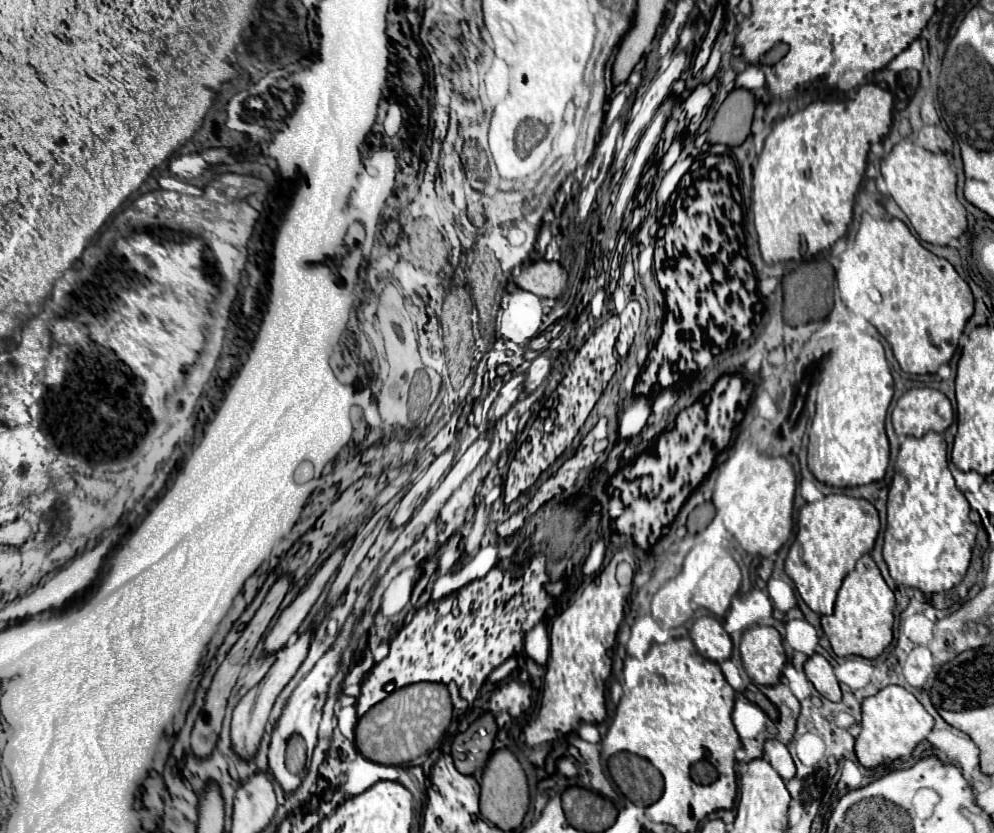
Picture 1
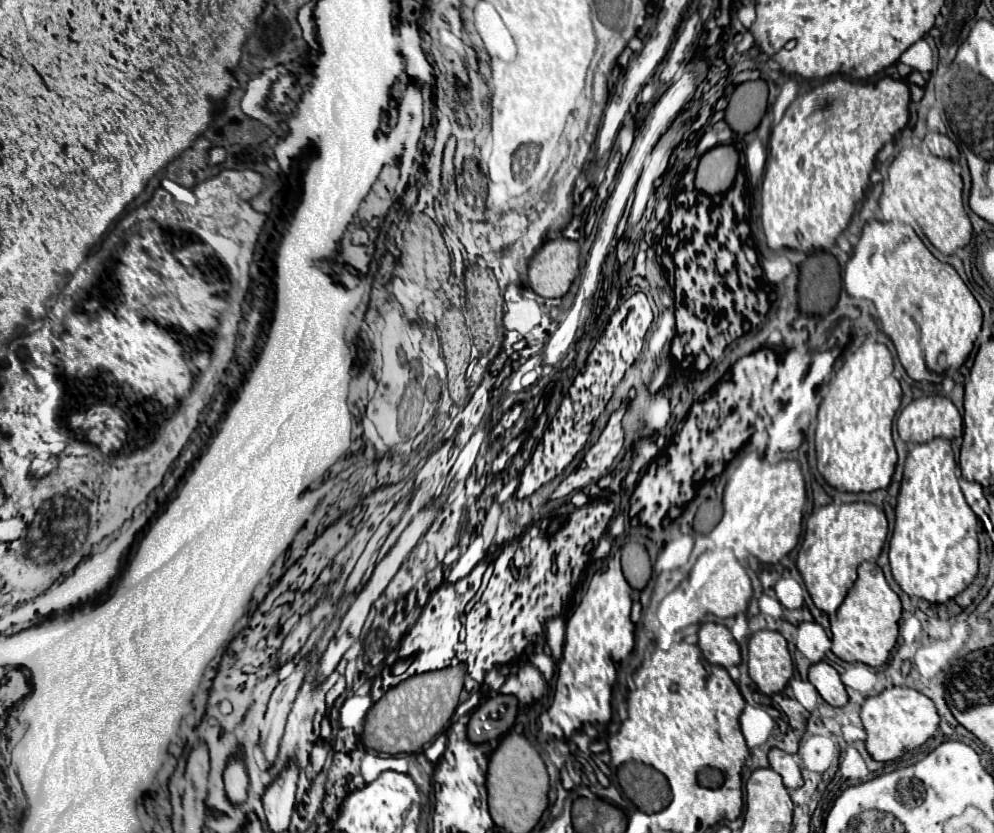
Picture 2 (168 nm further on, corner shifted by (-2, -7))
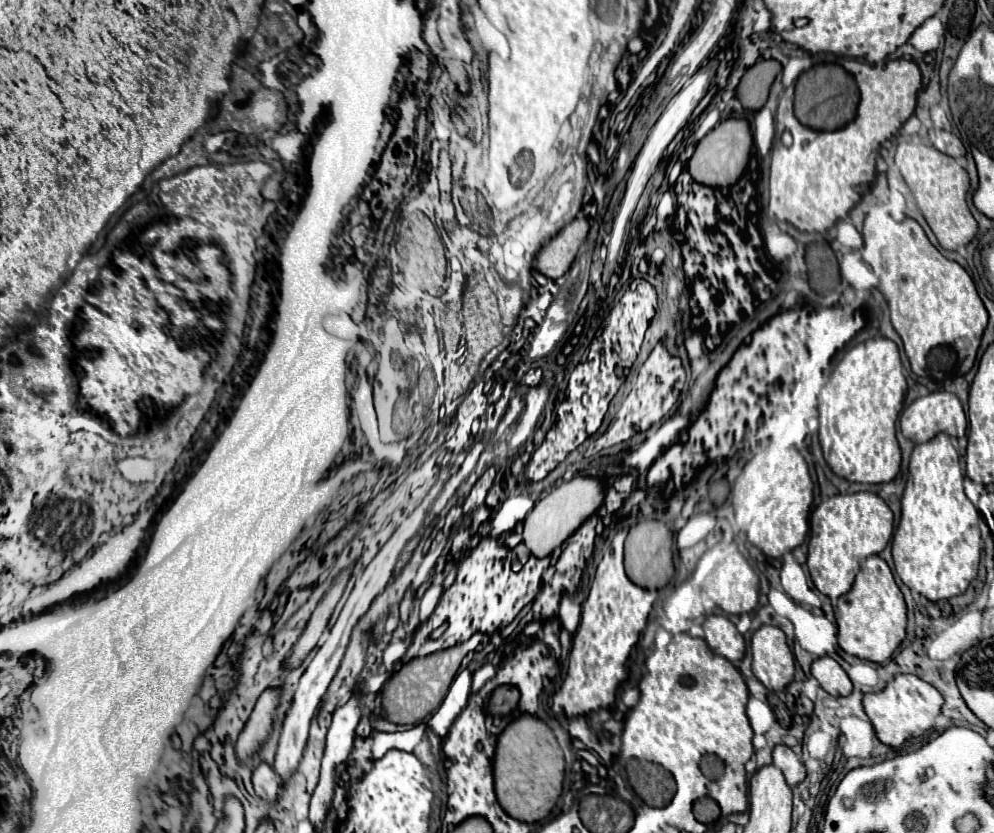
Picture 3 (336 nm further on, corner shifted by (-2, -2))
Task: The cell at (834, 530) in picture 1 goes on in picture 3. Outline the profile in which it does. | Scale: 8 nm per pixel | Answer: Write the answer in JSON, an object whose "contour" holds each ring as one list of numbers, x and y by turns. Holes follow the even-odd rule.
{"contour":[[873,492,857,494,835,494,821,502,809,522,809,552,807,568,815,588,837,602,839,596,847,594,853,586,859,562,871,554,879,554,893,534,893,512]]}

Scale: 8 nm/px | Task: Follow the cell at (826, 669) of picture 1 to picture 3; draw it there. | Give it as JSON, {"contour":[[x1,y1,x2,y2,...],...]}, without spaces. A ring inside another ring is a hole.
{"contour":[[829,656,817,658,811,664,811,674,821,684,821,688,831,696,849,696,853,690,853,684,845,670]]}

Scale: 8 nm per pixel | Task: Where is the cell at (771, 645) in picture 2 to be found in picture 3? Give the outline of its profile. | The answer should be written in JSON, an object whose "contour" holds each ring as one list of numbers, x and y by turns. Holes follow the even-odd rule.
{"contour":[[761,626,751,638,753,674,769,690,785,690,795,674,795,658,777,626]]}

